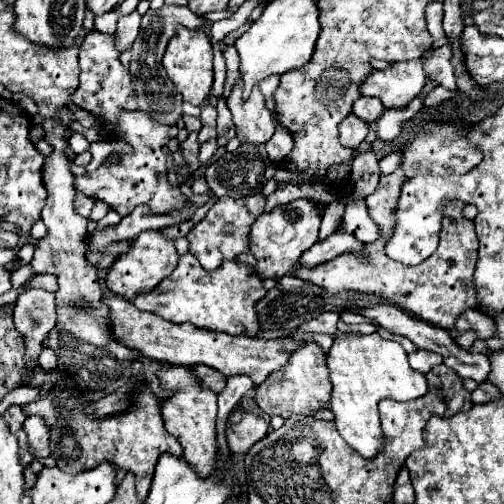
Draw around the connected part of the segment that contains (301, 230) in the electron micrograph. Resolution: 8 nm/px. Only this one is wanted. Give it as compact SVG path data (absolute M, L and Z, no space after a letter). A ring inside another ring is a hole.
M298 199L284 207L276 207L270 213L260 215L250 231L250 253L256 257L254 273L262 279L280 279L288 275L296 267L300 255L318 241L318 229L320 215L314 203L308 199Z

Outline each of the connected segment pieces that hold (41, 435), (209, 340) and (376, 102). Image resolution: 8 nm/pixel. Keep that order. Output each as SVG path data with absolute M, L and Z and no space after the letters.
M30 415L24 421L24 431L28 435L28 447L34 451L36 459L50 455L50 427L38 415Z
M120 295L104 297L104 303L110 307L112 335L120 343L140 351L144 357L156 361L168 361L172 365L208 365L226 377L230 375L248 375L256 385L260 385L272 371L278 371L288 363L288 355L300 347L300 341L294 339L252 339L252 337L234 337L228 333L216 333L192 327L190 323L168 323L154 313L136 309L130 301Z
M358 97L356 103L352 105L352 113L358 115L366 123L376 121L382 115L382 111L384 111L382 101L376 97Z

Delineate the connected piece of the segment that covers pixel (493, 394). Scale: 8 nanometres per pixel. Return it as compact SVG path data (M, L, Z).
M480 383L476 391L472 391L472 403L490 403L492 399L500 399L502 393L496 385L492 383Z

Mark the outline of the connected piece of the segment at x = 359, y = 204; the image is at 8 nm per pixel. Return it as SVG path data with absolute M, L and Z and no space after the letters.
M358 197L346 199L344 231L354 235L362 243L374 243L380 237L380 227L376 227L376 223L370 219L364 201L360 201Z

